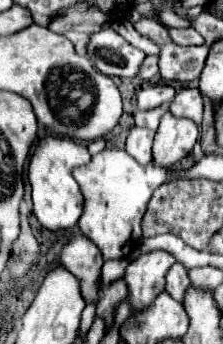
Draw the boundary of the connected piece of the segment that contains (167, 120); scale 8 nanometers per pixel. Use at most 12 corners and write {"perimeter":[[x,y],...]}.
{"perimeter":[[166,112],[152,164],[172,168],[192,152],[198,126]]}

